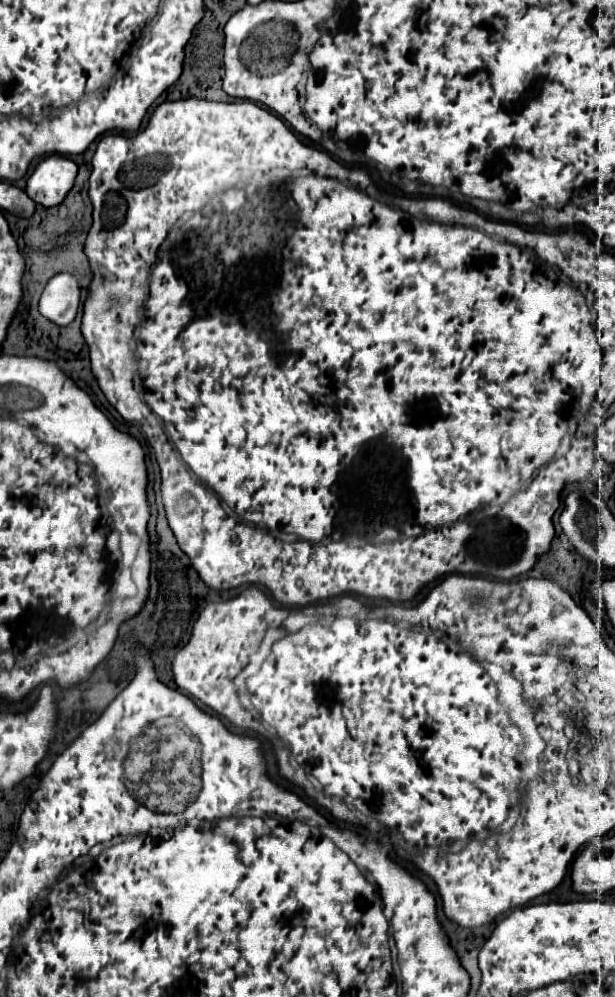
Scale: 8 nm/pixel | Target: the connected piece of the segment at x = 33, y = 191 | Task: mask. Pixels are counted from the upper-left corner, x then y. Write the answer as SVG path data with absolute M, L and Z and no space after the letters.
M49 155L41 159L27 181L27 195L43 205L55 207L63 203L77 177L77 165L61 155Z

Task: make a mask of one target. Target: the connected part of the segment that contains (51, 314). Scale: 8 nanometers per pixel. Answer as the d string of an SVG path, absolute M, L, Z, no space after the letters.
M59 273L45 285L39 301L39 313L51 323L65 327L73 321L79 307L79 283L69 273Z

